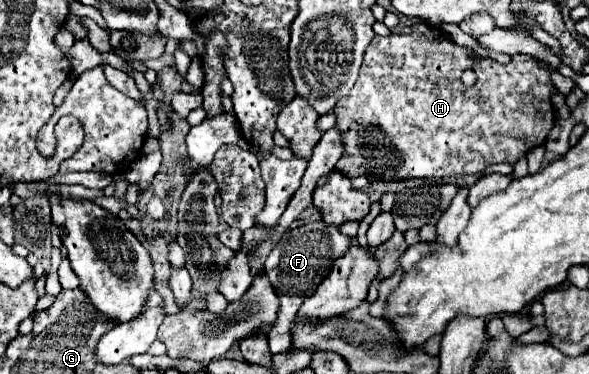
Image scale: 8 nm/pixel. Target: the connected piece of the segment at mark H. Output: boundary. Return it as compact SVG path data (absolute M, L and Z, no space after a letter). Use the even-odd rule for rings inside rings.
M419 23L411 27L411 33L403 33L403 35L389 35L389 37L375 37L371 41L371 45L365 49L365 59L359 71L359 79L355 83L355 87L351 89L351 93L347 97L343 97L337 107L337 127L343 129L343 141L345 141L345 153L343 157L337 161L337 169L347 175L347 177L359 177L359 175L367 175L371 181L403 181L403 179L415 179L415 177L453 177L453 175L475 175L481 173L485 167L493 165L493 163L509 163L515 165L515 161L523 155L527 155L527 151L531 151L537 145L543 145L549 131L555 125L555 111L551 105L551 95L555 93L555 85L549 79L549 71L545 67L541 67L533 57L529 55L517 55L513 57L513 61L509 65L499 65L493 59L487 57L469 57L475 55L473 51L455 45L441 29L431 27L427 23ZM465 69L473 69L477 73L477 83L473 87L465 87L461 83L461 73Z

